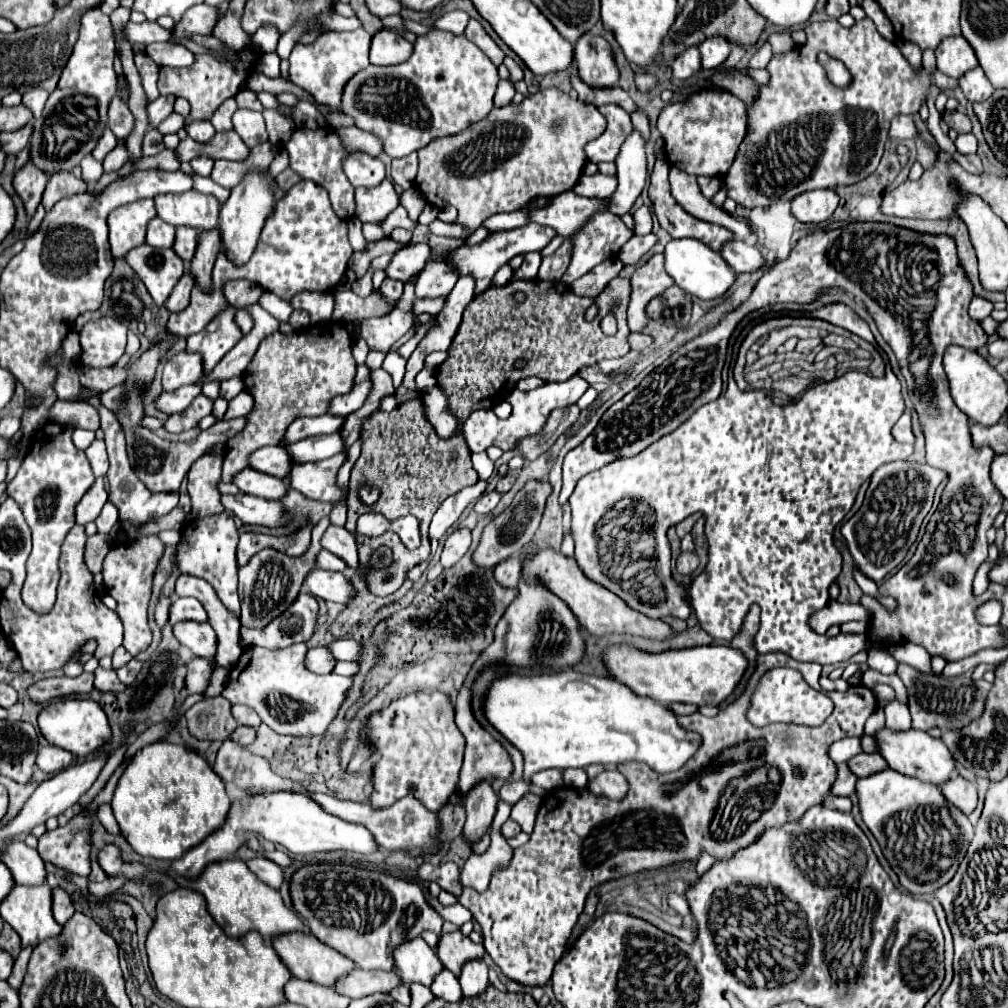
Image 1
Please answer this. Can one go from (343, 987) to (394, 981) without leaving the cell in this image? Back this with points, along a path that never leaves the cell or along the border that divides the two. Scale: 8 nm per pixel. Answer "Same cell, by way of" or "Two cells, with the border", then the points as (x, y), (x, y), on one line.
Same cell, by way of (368, 986)

